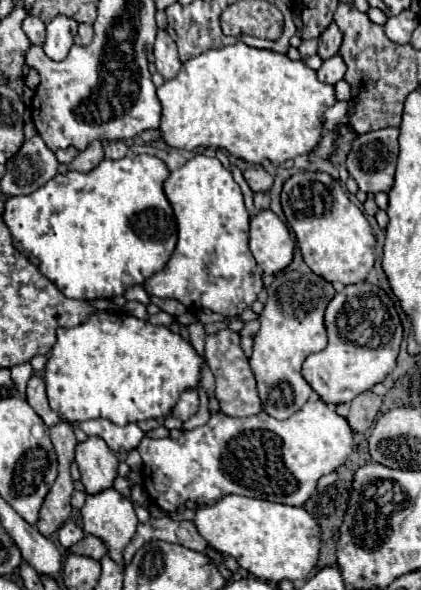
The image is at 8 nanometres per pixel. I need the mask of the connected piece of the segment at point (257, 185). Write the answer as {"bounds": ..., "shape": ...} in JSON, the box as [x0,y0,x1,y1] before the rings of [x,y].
{"bounds":[244,168,274,192],"shape":[[[248,168],[244,170],[244,178],[254,192],[268,192],[274,178],[264,168]]]}

